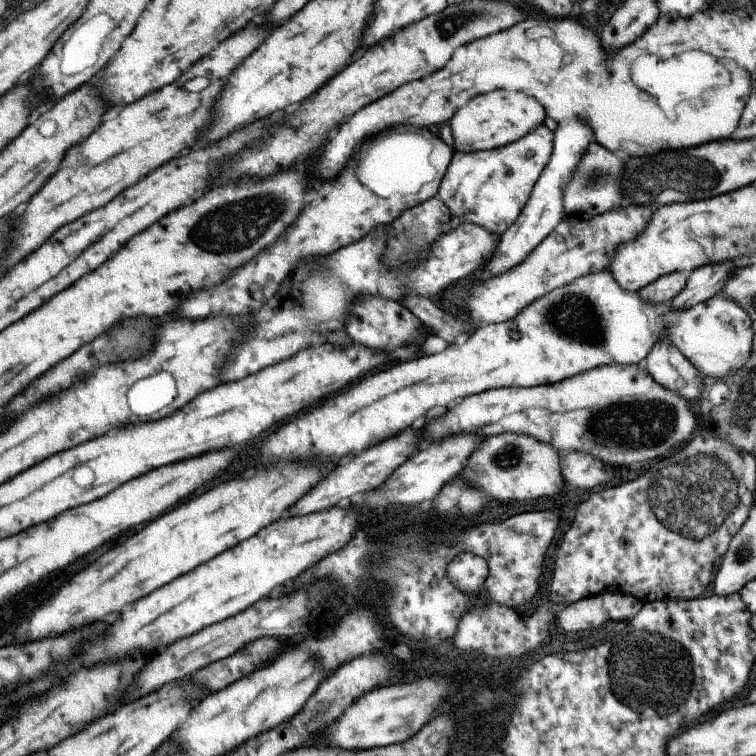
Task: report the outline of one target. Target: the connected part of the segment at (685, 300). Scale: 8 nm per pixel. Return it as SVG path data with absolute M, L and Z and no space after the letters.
M717 262L706 264L692 270L686 277L683 290L668 303L671 310L685 310L723 290L723 284L731 276L731 272L738 265L732 262Z

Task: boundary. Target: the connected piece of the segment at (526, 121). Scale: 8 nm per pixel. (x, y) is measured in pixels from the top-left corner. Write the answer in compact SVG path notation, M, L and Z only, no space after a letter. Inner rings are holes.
M495 89L479 96L474 96L458 108L449 119L449 128L453 138L453 151L487 151L511 144L529 134L533 128L543 124L545 111L535 98L524 92L511 92Z

